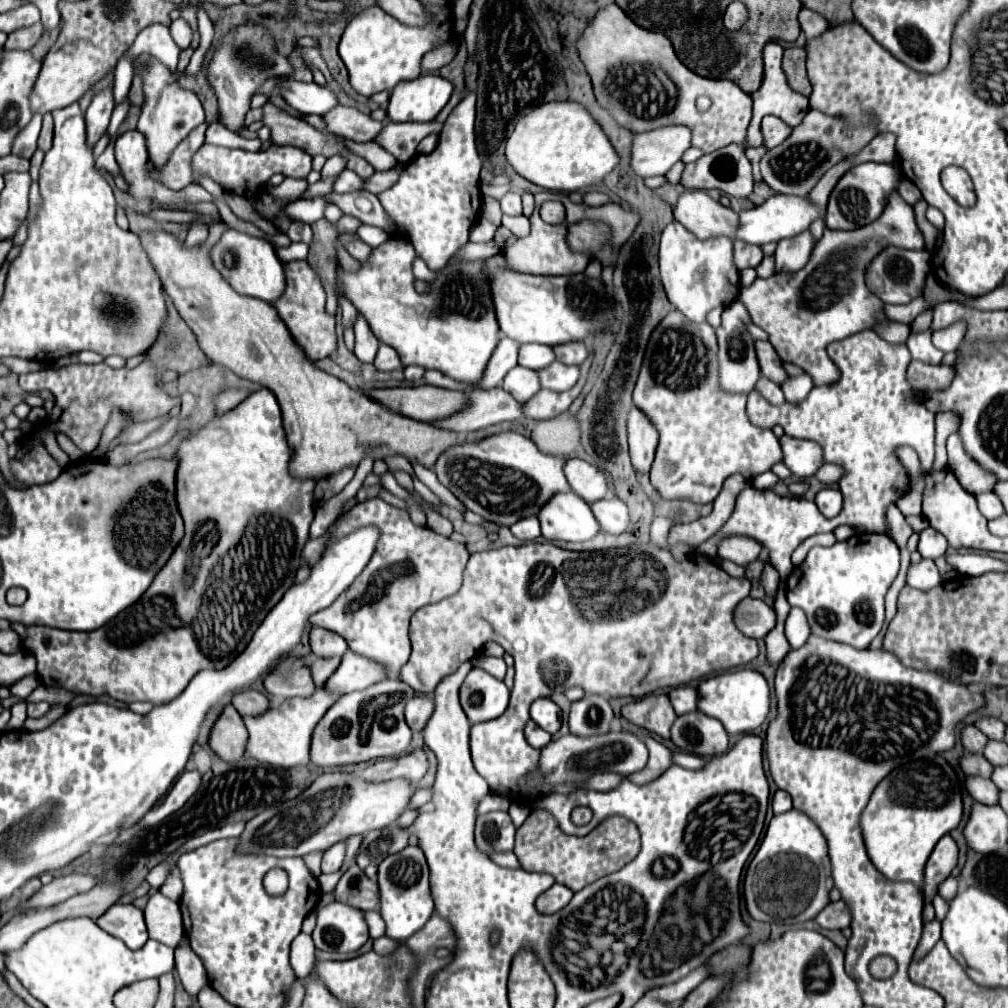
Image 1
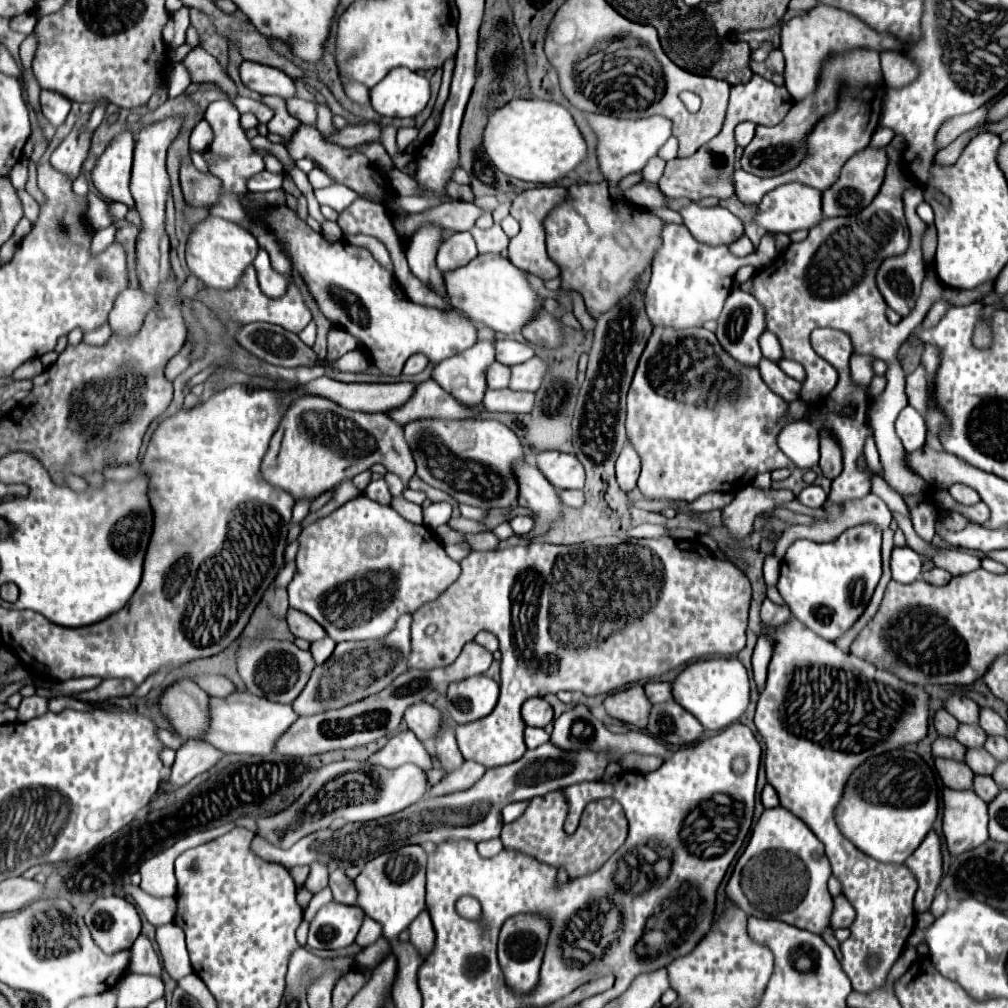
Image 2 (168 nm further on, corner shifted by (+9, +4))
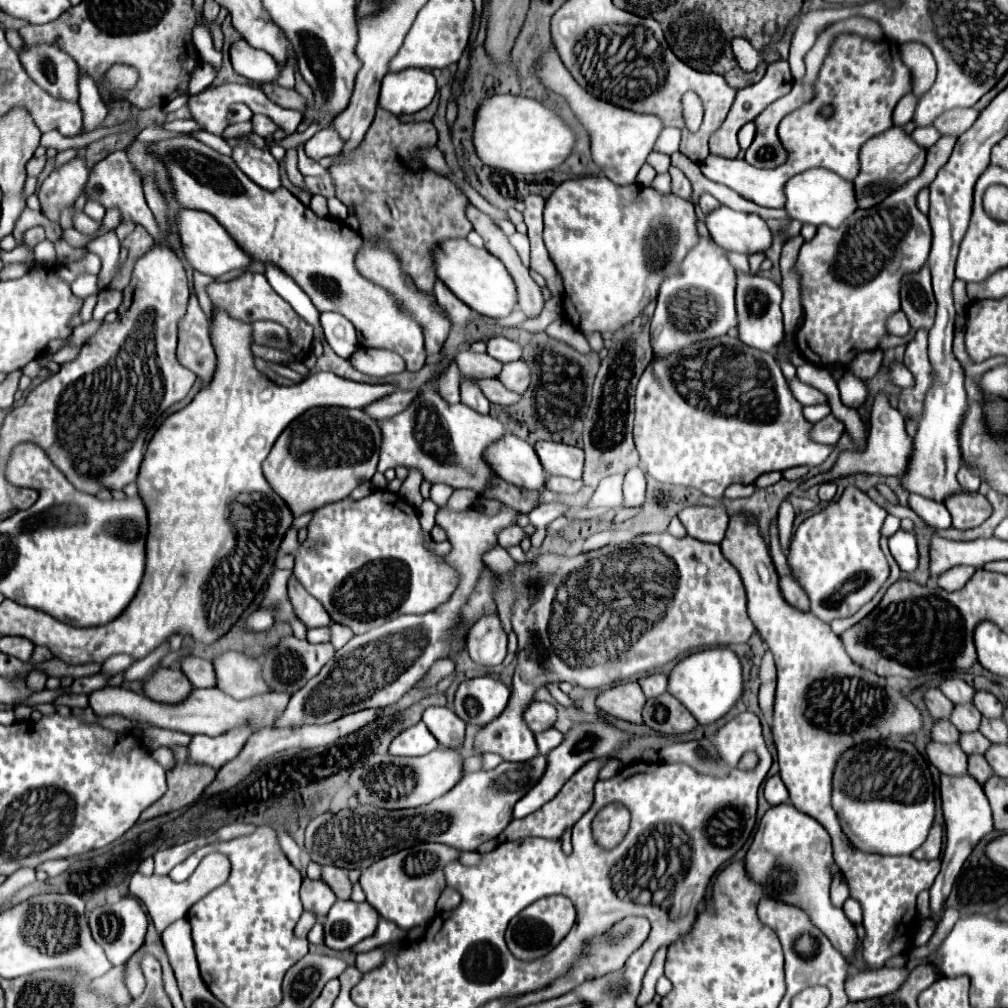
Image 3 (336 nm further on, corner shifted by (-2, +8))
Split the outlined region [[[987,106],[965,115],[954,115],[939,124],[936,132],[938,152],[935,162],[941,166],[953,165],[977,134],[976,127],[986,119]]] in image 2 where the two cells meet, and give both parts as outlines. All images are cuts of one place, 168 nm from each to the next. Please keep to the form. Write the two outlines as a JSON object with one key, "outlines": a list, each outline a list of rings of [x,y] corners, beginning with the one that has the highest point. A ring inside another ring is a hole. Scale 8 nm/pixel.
{"outlines":[[[[987,106],[981,107],[974,112],[965,115],[954,115],[950,119],[946,119],[944,123],[939,124],[938,132],[936,132],[936,145],[938,149],[949,146],[967,130],[977,127],[986,119]]],[[[976,127],[963,133],[956,140],[953,140],[949,146],[938,150],[935,162],[941,166],[953,165],[961,155],[961,152],[965,150],[966,146],[970,143],[970,140],[976,136]]]]}

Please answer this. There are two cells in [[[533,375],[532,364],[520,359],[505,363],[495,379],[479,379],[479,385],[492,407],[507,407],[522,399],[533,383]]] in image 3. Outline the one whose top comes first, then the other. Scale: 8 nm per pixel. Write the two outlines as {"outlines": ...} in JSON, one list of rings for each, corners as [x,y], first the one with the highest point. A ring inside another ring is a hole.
{"outlines":[[[[516,360],[505,363],[503,372],[498,375],[498,380],[508,388],[519,394],[528,391],[533,383],[534,368],[530,362],[525,360]]],[[[498,377],[495,379],[479,379],[479,385],[489,402],[491,402],[492,407],[498,406],[501,408],[511,406],[511,404],[519,402],[523,396],[523,394],[508,390],[508,388],[498,380]]]]}

